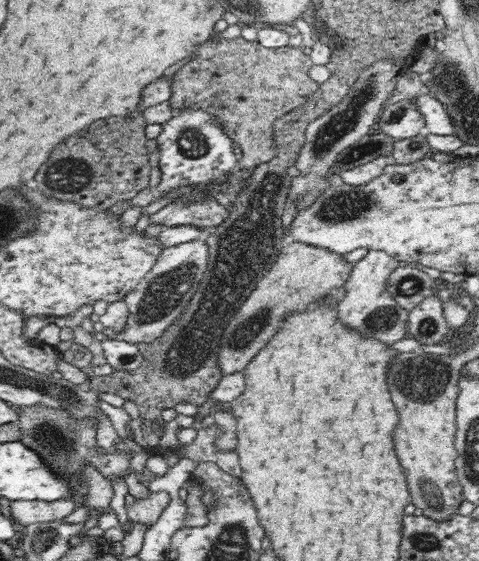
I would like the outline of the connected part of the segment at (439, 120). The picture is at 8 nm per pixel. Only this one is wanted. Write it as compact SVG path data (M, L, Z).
M425 91L420 92L410 101L413 101L415 110L425 119L425 132L427 134L455 135L451 119L439 101L431 98Z

